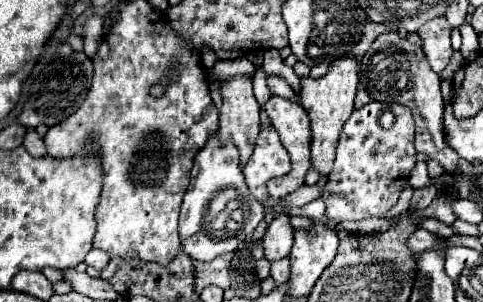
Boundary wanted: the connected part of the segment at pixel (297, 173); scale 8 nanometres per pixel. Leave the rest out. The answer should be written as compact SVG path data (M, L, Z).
M271 96L265 104L263 104L263 110L267 112L271 124L275 126L283 146L287 148L289 156L291 156L291 172L287 172L287 176L281 176L272 178L267 182L267 190L271 194L271 198L265 202L265 212L269 212L275 204L277 198L281 198L283 194L289 194L297 190L301 184L303 184L303 178L311 166L309 162L309 150L307 150L307 138L309 138L309 118L307 118L307 112L303 110L303 106L299 106L297 102L287 102L285 98L279 98L279 96Z

